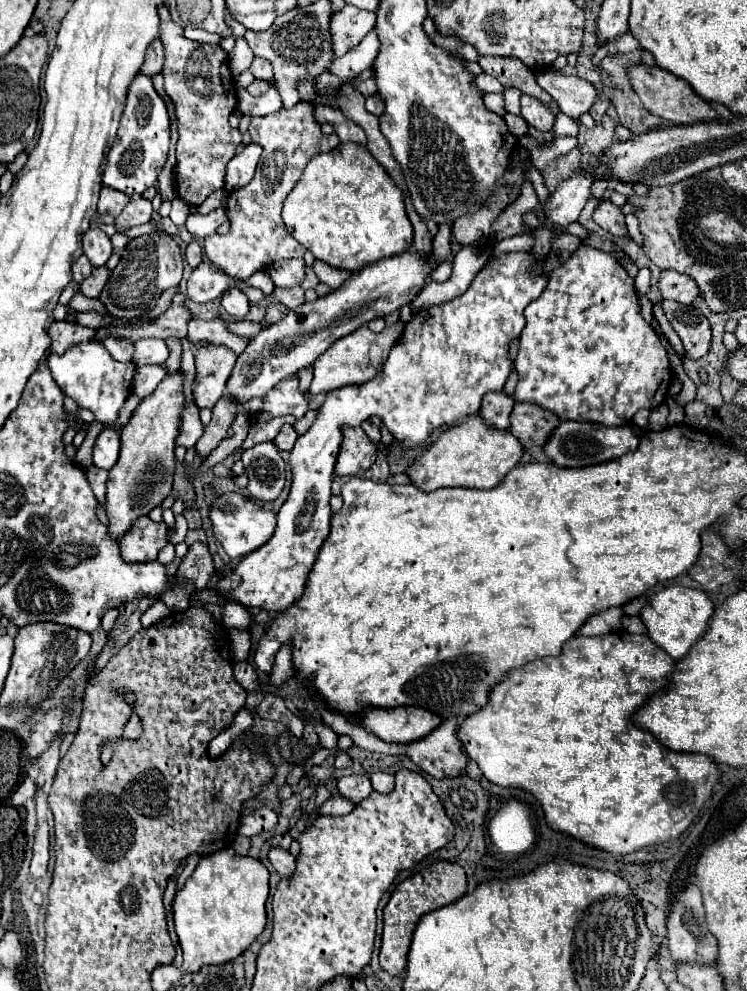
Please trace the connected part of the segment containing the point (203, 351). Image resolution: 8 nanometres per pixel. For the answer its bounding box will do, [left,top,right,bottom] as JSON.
[193,345,235,409]

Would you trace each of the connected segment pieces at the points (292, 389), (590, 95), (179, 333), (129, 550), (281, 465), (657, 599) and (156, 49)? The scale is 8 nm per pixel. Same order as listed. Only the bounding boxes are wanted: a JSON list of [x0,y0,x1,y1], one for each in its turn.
[[255,376,307,423],[535,71,597,119],[95,303,193,343],[119,517,169,561],[241,441,285,501],[639,585,713,659],[141,39,163,77]]

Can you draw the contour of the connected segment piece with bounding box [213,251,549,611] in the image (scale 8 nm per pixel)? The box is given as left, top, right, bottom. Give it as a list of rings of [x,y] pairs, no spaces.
[[[515,251],[491,261],[473,279],[473,283],[463,295],[415,313],[405,325],[401,339],[391,347],[387,359],[381,365],[381,371],[371,381],[329,391],[325,403],[317,411],[317,419],[313,421],[309,431],[295,441],[295,447],[289,453],[293,483],[287,501],[277,513],[277,529],[273,537],[269,539],[269,543],[243,557],[241,563],[229,575],[223,575],[213,585],[213,589],[223,599],[233,599],[243,607],[261,607],[265,611],[285,611],[291,603],[295,603],[303,593],[309,575],[307,571],[313,567],[319,547],[329,535],[329,523],[333,515],[329,507],[331,481],[337,453],[343,441],[341,429],[345,426],[357,427],[371,417],[379,417],[395,435],[393,451],[403,453],[407,449],[423,445],[439,427],[457,425],[461,419],[477,413],[485,393],[503,389],[513,367],[509,345],[521,335],[525,327],[523,311],[531,301],[535,301],[543,293],[543,289],[547,287],[547,279],[549,277],[545,273],[543,259],[537,259],[533,251]]]

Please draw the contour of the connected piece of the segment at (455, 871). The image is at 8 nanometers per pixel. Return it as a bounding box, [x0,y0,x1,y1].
[379,861,467,975]

